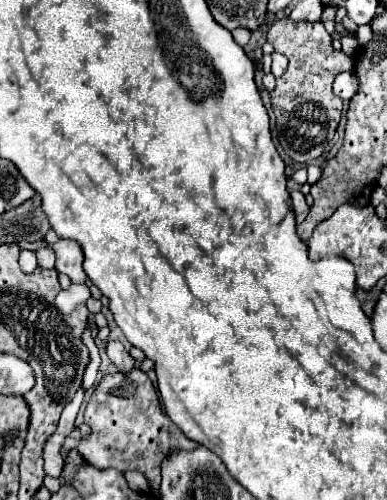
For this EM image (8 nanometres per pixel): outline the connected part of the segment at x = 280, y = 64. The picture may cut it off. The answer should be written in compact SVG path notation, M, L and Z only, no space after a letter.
M273 52L273 54L271 54L271 58L273 58L271 74L273 74L275 78L279 78L279 76L285 72L285 68L287 68L287 58L285 58L285 56L281 56L279 52Z

